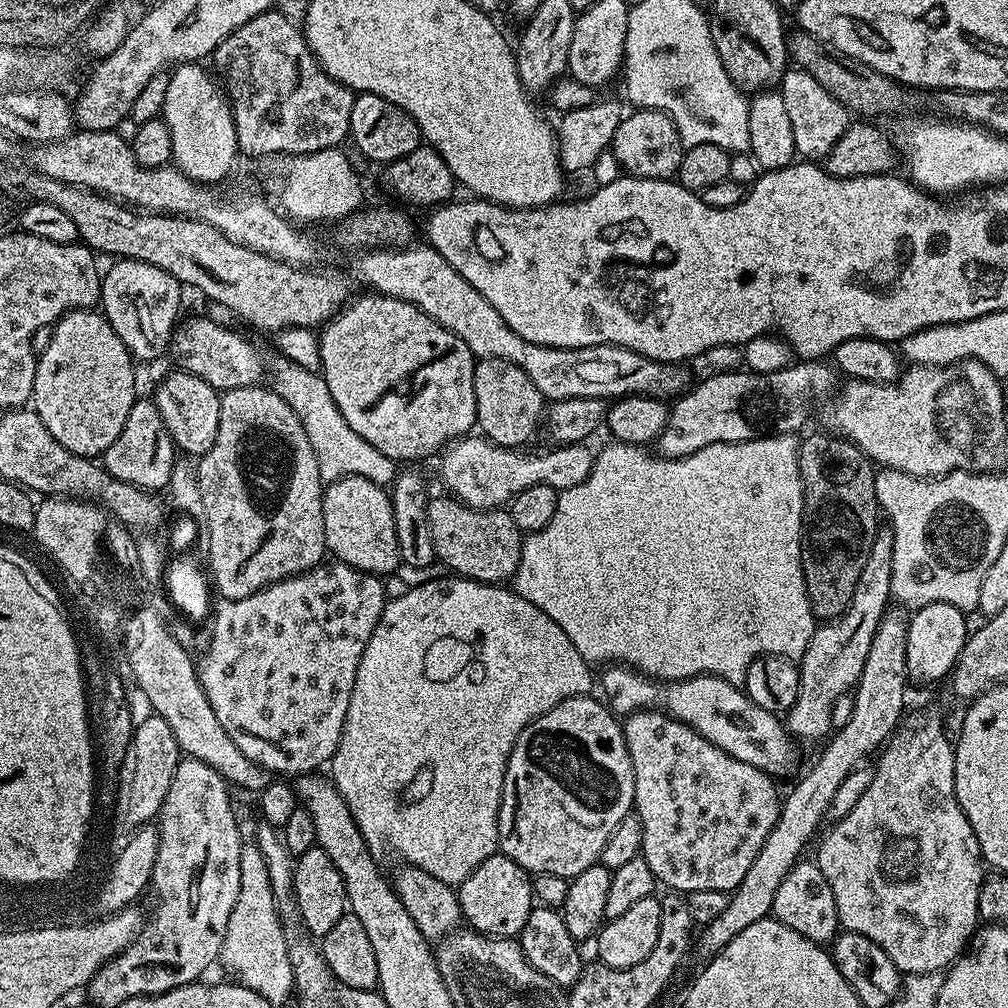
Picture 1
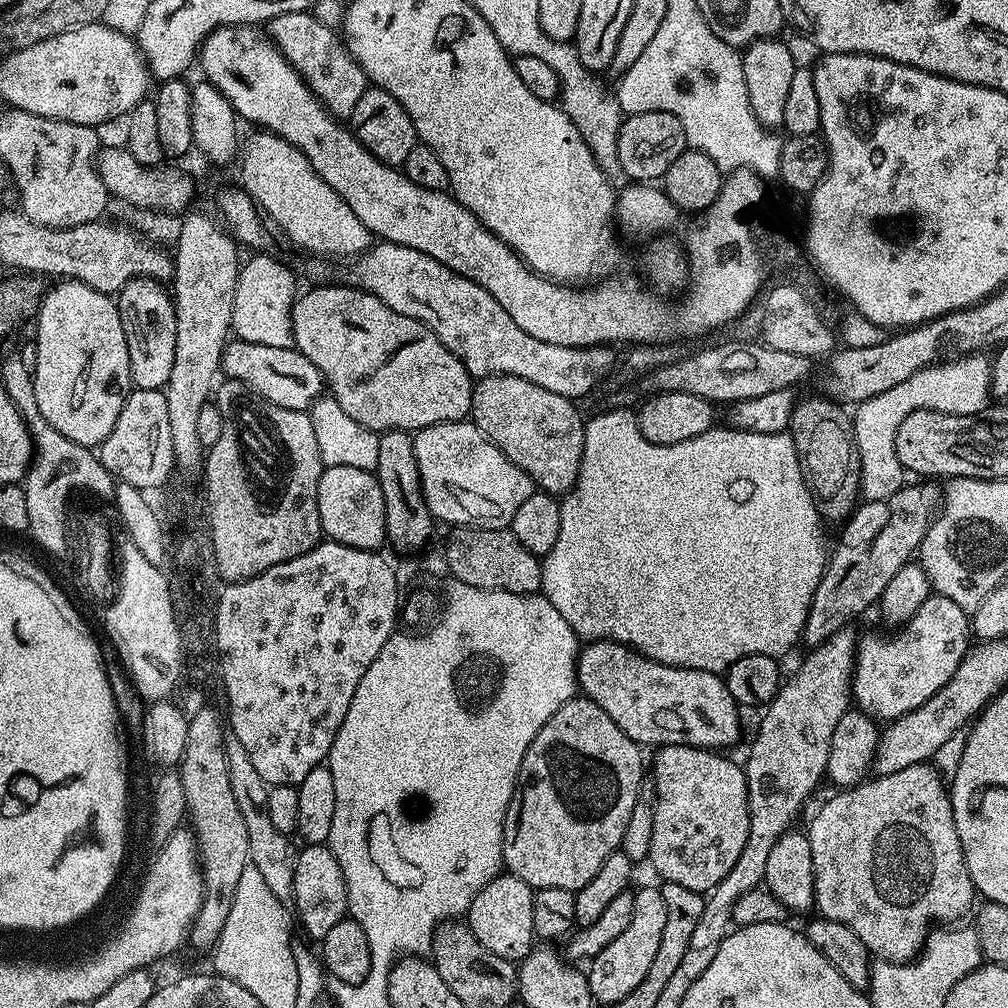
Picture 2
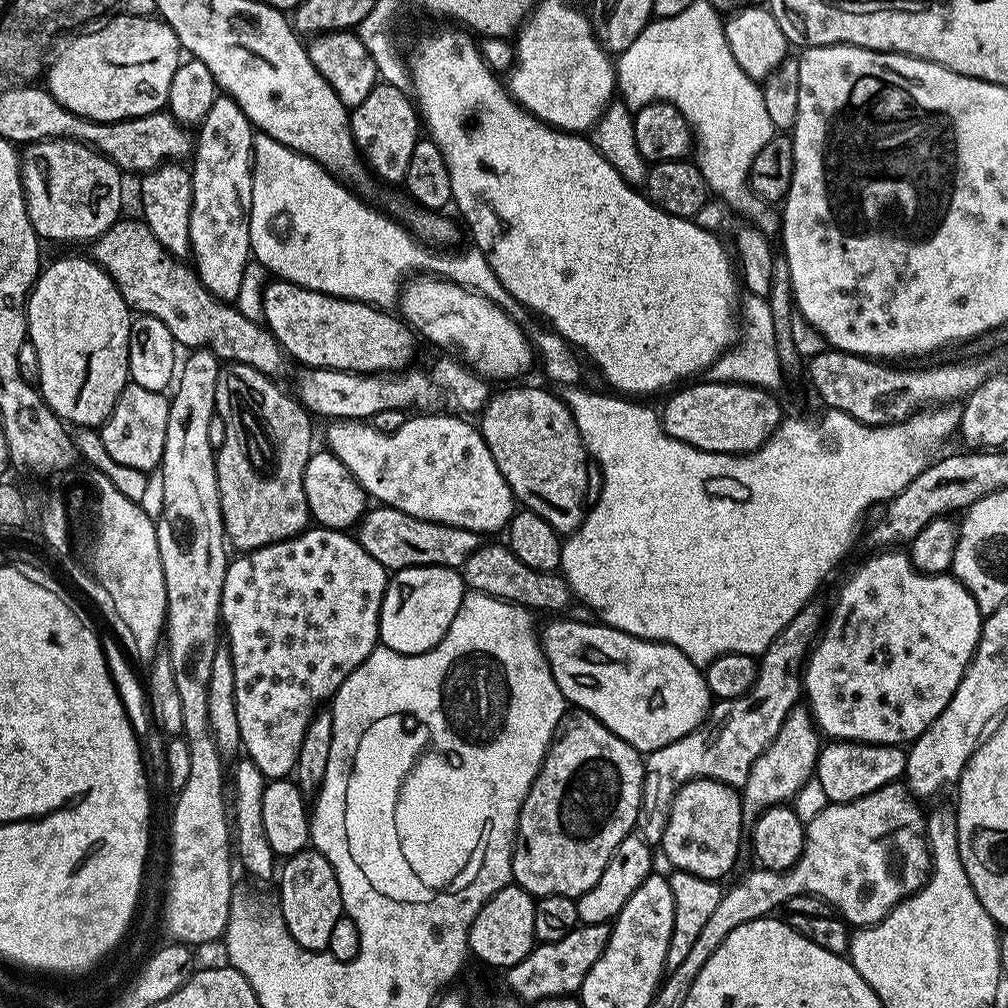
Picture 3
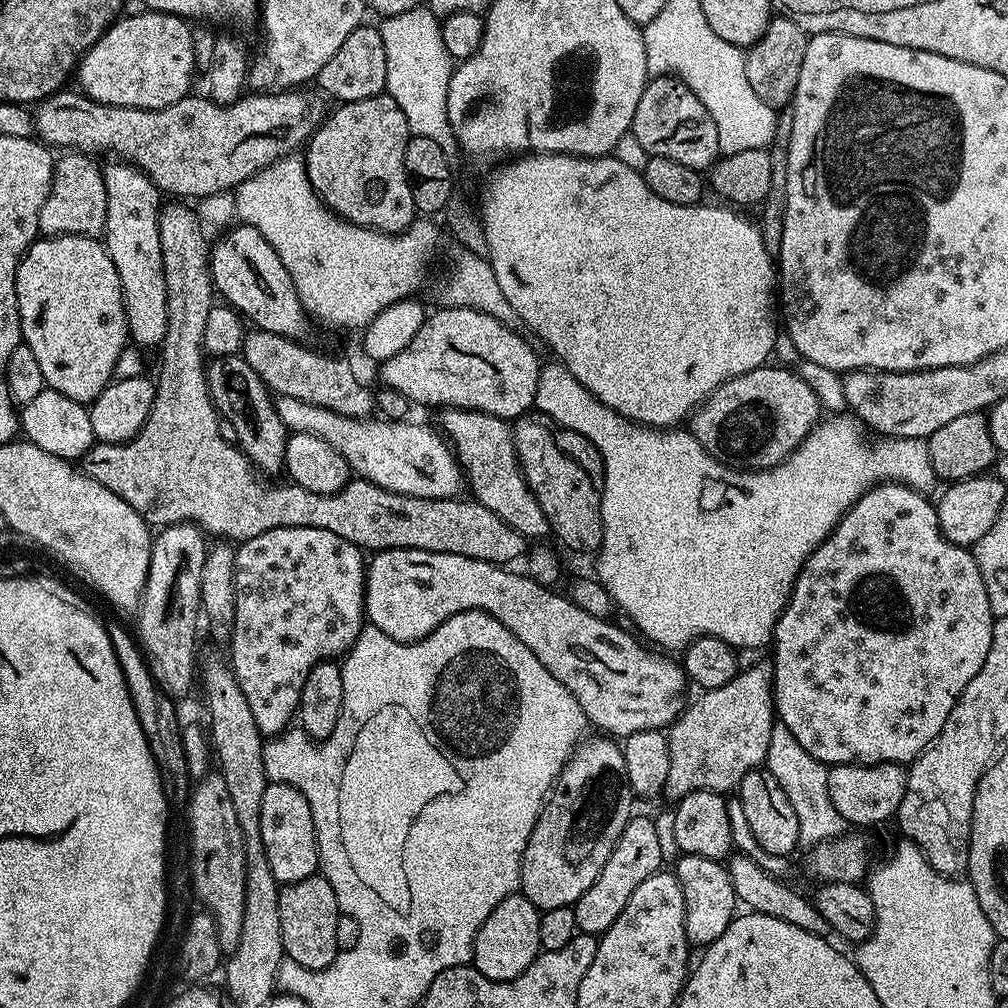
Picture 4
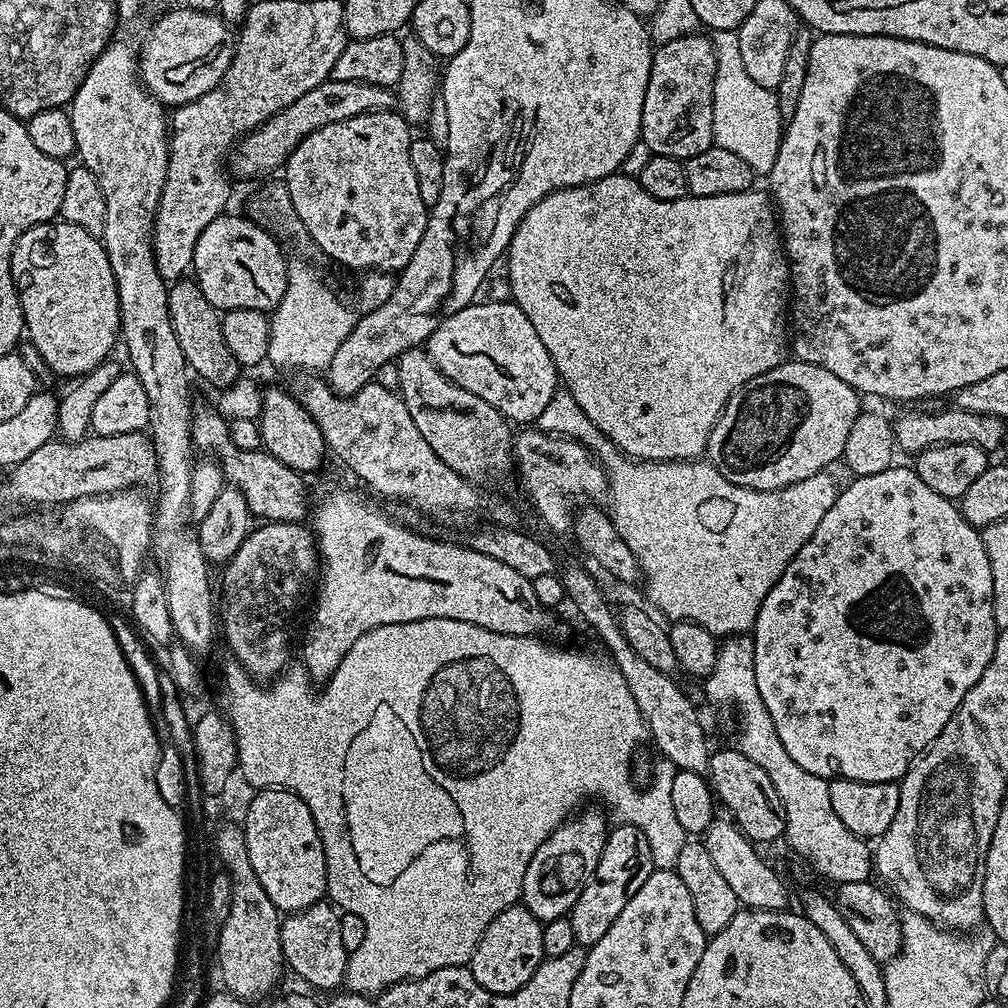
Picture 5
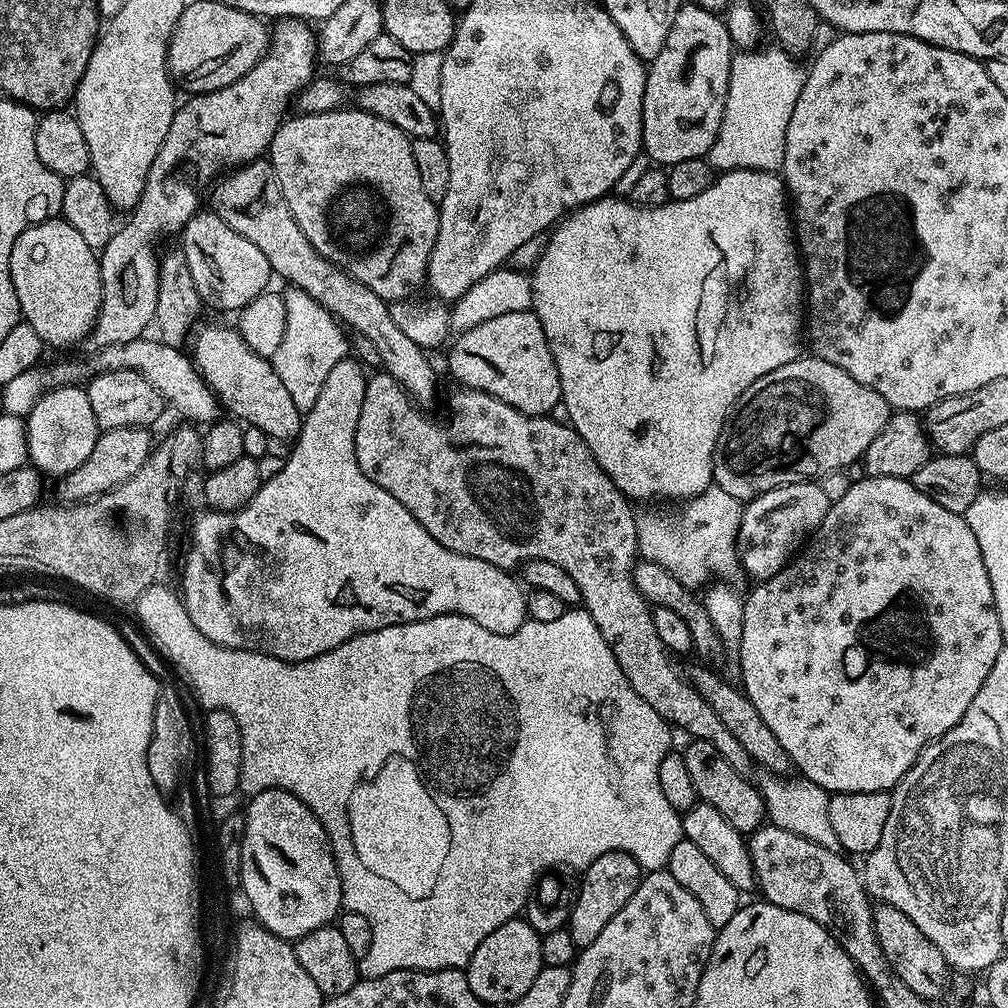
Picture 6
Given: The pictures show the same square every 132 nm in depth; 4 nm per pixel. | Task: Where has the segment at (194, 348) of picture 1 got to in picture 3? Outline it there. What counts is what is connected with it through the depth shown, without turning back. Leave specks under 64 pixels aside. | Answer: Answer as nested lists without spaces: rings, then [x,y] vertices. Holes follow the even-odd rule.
[[[444,354],[441,360],[433,362],[429,368],[416,368],[409,366],[399,372],[343,372],[333,368],[305,367],[300,376],[300,392],[298,399],[313,417],[328,416],[333,420],[361,420],[367,421],[374,414],[382,414],[382,410],[415,410],[417,413],[449,413],[459,414],[461,417],[471,417],[473,414],[483,412],[488,405],[490,389],[489,381],[477,372],[472,371],[469,365]]]

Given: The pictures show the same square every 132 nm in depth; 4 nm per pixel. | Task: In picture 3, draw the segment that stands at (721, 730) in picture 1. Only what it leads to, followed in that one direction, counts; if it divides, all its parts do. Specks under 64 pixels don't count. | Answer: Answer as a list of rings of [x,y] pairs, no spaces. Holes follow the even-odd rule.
[[[564,618],[549,619],[552,621],[545,628],[543,625],[542,631],[539,633],[539,638],[541,646],[544,647],[544,656],[548,660],[548,667],[551,668],[554,674],[554,682],[558,682],[558,690],[562,690],[565,701],[573,709],[588,712],[594,718],[598,718],[598,722],[602,722],[602,726],[606,726],[606,730],[618,734],[618,738],[622,738],[622,742],[634,746],[636,751],[641,754],[653,752],[662,746],[670,746],[670,742],[678,742],[678,738],[686,738],[686,734],[690,734],[699,724],[703,724],[708,719],[708,710],[714,703],[712,691],[708,689],[708,683],[704,677],[701,665],[695,664],[690,658],[686,658],[686,654],[682,654],[682,650],[678,650],[674,646],[663,644],[657,640],[643,640],[637,636],[631,636],[603,622],[591,624],[588,620],[560,619]]]

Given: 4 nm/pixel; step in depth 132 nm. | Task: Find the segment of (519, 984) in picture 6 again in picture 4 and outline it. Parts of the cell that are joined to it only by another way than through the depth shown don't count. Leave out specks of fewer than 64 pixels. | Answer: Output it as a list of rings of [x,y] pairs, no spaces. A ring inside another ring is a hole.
[[[515,894],[503,898],[490,911],[486,922],[482,922],[482,926],[476,932],[476,941],[472,944],[472,964],[482,974],[486,974],[486,978],[491,980],[513,980],[518,978],[518,974],[522,974],[522,970],[526,970],[526,966],[530,966],[530,962],[534,962],[534,958],[540,955],[542,949],[540,939],[538,938],[538,922],[540,921],[541,909],[534,906],[534,902],[530,902],[524,895]]]

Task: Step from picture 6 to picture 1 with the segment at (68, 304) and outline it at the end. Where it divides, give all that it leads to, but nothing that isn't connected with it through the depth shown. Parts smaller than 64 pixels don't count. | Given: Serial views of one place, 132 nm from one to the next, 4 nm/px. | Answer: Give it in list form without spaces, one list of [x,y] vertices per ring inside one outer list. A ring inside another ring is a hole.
[[[73,310],[64,313],[52,328],[50,346],[39,353],[34,374],[34,390],[30,401],[31,407],[42,418],[46,430],[58,438],[66,450],[89,458],[103,457],[105,450],[114,446],[114,438],[122,434],[126,418],[130,415],[130,406],[138,398],[136,392],[136,372],[132,355],[128,348],[114,334],[110,322],[100,310]]]

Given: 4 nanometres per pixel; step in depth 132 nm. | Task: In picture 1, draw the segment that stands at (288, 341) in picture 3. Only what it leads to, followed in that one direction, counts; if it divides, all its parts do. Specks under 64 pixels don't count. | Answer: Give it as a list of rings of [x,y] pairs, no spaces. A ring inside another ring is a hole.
[[[357,295],[345,304],[319,333],[320,372],[326,386],[330,386],[330,398],[334,398],[350,429],[391,460],[420,460],[437,451],[436,456],[445,446],[473,431],[476,360],[458,334],[434,322],[418,306],[389,296],[367,295]]]

